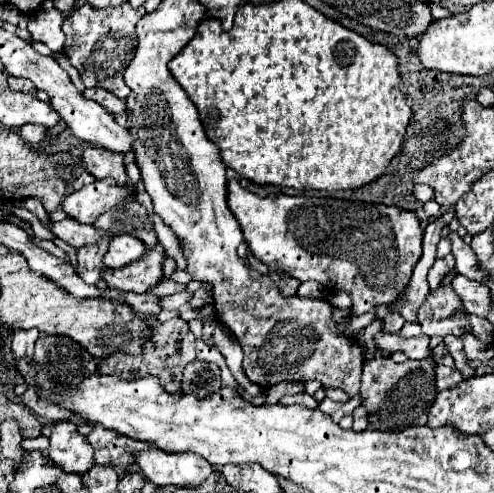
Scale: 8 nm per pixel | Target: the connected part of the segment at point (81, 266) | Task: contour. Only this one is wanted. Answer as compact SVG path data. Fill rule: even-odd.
M105 244L83 246L77 250L77 274L87 284L95 284L97 280L101 280L101 272L105 270L105 266L103 266L105 252L107 252Z

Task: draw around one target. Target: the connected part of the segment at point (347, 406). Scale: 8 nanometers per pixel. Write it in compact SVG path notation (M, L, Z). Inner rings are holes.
M355 396L349 402L333 402L326 397L319 403L318 409L329 414L335 422L339 422L343 416L349 416L359 406L359 402L361 402L361 396Z

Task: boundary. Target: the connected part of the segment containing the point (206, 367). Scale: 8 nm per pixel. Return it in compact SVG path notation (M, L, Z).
M193 360L185 368L181 392L195 394L197 398L205 398L219 388L221 388L221 376L219 376L219 366L217 364Z

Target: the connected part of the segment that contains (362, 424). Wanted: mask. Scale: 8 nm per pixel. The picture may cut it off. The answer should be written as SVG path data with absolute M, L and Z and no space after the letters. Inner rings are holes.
M359 406L355 412L353 412L353 430L355 432L361 432L367 428L367 410L363 406Z

